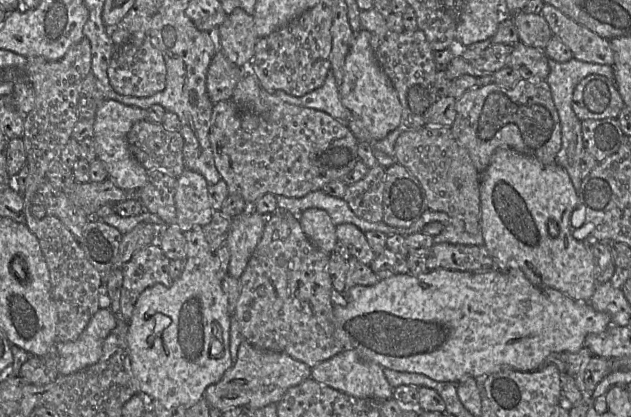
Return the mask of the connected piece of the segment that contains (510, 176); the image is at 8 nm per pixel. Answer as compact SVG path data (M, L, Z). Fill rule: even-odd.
M509 148L499 149L480 176L480 233L498 270L522 270L538 288L557 290L575 300L590 302L597 285L593 254L589 243L572 235L571 215L578 204L578 192L562 166L556 162L545 164L533 156ZM550 221L558 225L556 236L548 232Z

